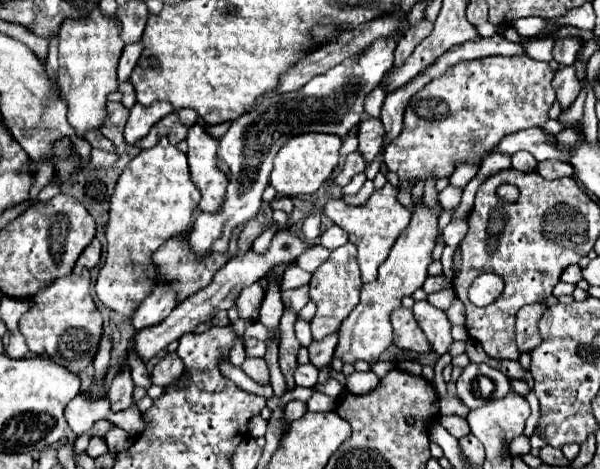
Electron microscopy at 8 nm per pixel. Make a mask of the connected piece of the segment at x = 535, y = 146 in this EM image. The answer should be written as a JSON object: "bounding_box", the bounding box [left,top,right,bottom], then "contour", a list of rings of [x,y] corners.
{"bounding_box":[496,128,572,162],"contour":[[[528,128],[528,130],[520,130],[520,132],[514,132],[514,134],[506,134],[502,138],[502,142],[498,142],[496,146],[496,152],[500,154],[516,154],[518,150],[528,150],[538,162],[542,160],[564,160],[568,162],[570,160],[570,154],[572,150],[558,150],[554,144],[552,144],[552,138],[550,134],[544,134],[540,128]]]}

